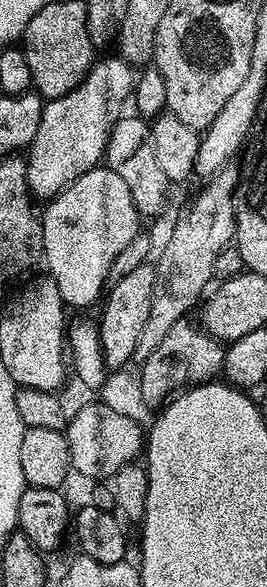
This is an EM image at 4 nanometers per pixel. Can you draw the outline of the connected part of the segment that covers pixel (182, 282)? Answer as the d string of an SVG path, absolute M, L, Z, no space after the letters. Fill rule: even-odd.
M233 168L219 170L191 200L186 214L179 216L162 255L158 262L153 263L156 288L144 332L140 332L140 344L136 344L133 356L135 363L146 362L148 356L152 356L152 351L160 345L160 340L168 336L172 324L183 321L189 315L186 313L193 308L194 301L207 293L206 285L214 278L213 265L216 256L234 242L234 196L239 182L240 177L238 178Z

